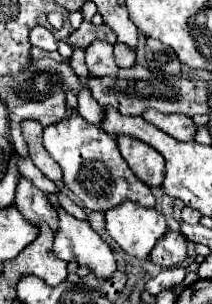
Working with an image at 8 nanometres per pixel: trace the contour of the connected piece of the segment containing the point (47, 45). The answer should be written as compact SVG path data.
M35 27L31 31L31 45L43 49L43 51L57 51L57 41L53 37L53 33L45 27Z

